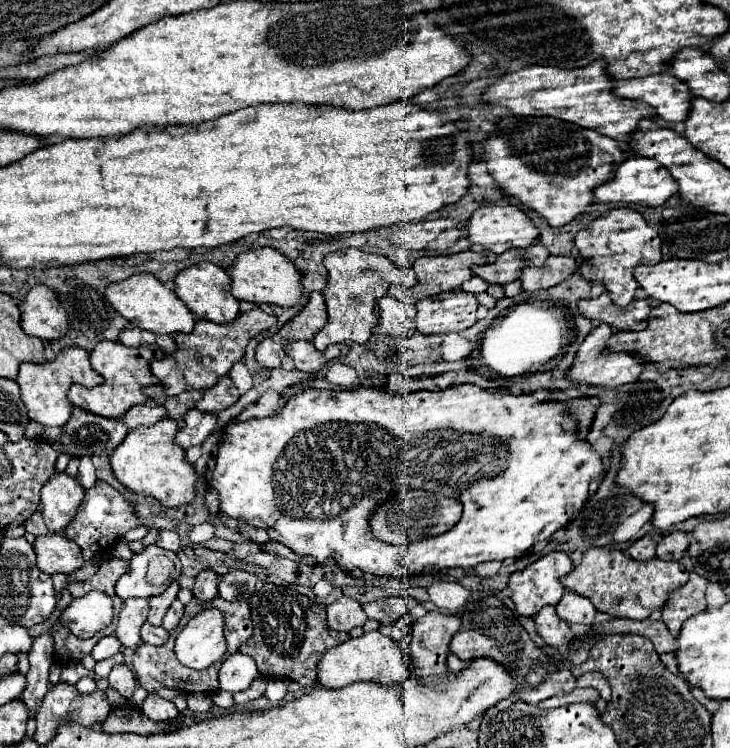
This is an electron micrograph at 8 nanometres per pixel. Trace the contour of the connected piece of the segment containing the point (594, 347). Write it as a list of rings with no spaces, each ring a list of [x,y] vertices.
[[[600,324],[598,328],[594,328],[586,340],[580,344],[578,352],[576,352],[576,358],[570,366],[570,370],[566,372],[566,378],[572,380],[572,382],[578,382],[578,384],[588,384],[588,386],[602,386],[606,390],[614,390],[616,386],[622,386],[622,384],[628,384],[628,382],[636,382],[640,372],[642,372],[642,360],[628,354],[628,352],[610,352],[606,350],[606,342],[612,334],[612,328],[606,326],[606,324]]]

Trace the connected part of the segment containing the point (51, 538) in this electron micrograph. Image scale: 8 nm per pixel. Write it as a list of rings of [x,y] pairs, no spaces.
[[[46,534],[36,538],[36,566],[46,574],[72,574],[82,568],[84,558],[80,548],[66,540],[66,536]]]

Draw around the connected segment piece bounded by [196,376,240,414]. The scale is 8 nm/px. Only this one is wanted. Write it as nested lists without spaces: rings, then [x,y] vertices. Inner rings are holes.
[[[224,376],[214,388],[208,388],[202,396],[202,400],[196,404],[196,410],[208,412],[208,414],[218,414],[224,408],[230,408],[236,400],[240,398],[236,386],[228,376]]]

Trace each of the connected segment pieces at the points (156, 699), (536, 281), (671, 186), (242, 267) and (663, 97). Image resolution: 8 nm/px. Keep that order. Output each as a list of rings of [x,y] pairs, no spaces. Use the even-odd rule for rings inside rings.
[[[148,694],[148,698],[142,704],[142,714],[154,722],[166,722],[166,720],[174,720],[180,712],[170,700],[160,698],[158,694]]]
[[[550,256],[544,266],[536,268],[532,264],[526,264],[526,268],[520,274],[522,290],[536,292],[542,288],[552,288],[560,282],[564,282],[568,276],[572,276],[582,264],[580,256]]]
[[[632,156],[624,160],[618,170],[614,180],[598,186],[594,190],[598,202],[626,202],[626,204],[640,204],[640,206],[662,206],[668,198],[678,194],[676,180],[672,180],[672,174],[658,164],[656,160],[644,158],[644,156]]]
[[[256,248],[242,252],[234,266],[230,268],[232,276],[232,296],[252,304],[274,304],[274,306],[294,306],[302,298],[302,272],[278,250],[274,248]]]
[[[670,72],[646,78],[632,78],[616,84],[616,94],[622,98],[642,100],[656,108],[658,116],[668,122],[684,122],[692,94],[682,80],[676,80]]]

